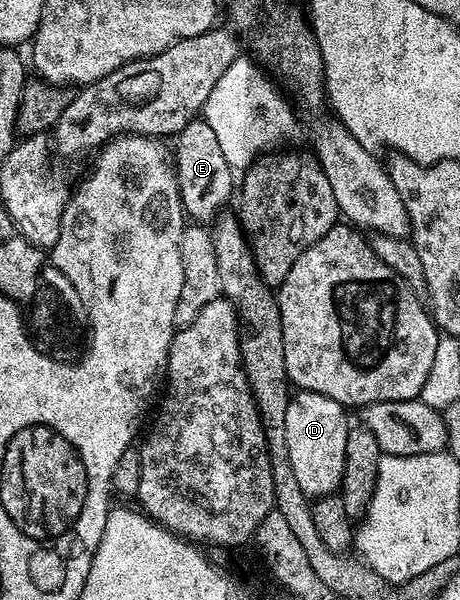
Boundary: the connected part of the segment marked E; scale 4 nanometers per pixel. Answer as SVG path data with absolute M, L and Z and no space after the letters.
M203 118L192 120L174 138L174 167L184 215L189 221L208 226L225 211L228 199L234 196L234 169L222 155L218 137Z

